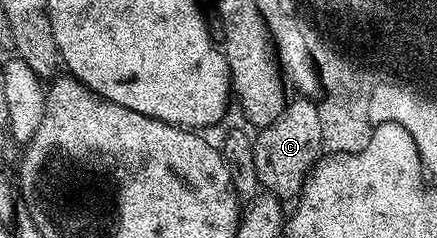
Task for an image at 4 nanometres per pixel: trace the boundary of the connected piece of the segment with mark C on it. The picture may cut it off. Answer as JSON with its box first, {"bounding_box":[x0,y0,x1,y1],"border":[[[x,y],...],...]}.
{"bounding_box":[254,96,325,200],"border":[[[296,96],[284,107],[284,114],[274,124],[263,127],[255,135],[254,168],[261,187],[281,200],[295,199],[312,169],[322,157],[325,147],[319,142],[319,119],[311,97]]]}

